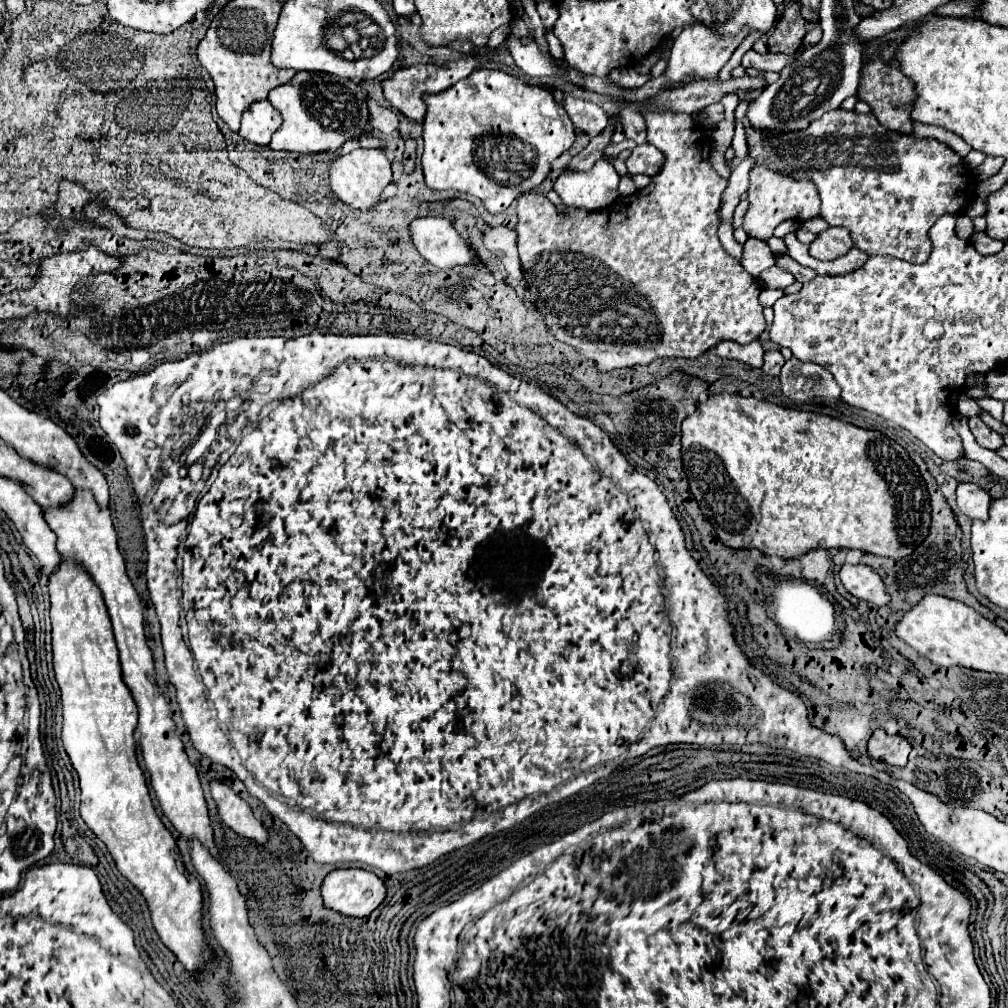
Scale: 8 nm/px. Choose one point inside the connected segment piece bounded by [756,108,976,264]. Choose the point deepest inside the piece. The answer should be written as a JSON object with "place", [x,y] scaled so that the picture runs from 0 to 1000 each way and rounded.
{"place":[881,188]}

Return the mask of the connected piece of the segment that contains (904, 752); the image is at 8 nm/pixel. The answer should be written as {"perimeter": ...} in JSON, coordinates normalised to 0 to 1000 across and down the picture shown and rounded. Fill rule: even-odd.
{"perimeter":[[[871,722],[861,736],[861,748],[867,754],[879,756],[881,760],[899,760],[903,748],[903,736],[893,728],[883,730],[875,722]]]}

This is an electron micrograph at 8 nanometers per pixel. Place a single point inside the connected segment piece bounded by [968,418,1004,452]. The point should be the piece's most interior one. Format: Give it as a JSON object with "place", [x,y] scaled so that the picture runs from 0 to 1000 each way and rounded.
{"place":[978,434]}

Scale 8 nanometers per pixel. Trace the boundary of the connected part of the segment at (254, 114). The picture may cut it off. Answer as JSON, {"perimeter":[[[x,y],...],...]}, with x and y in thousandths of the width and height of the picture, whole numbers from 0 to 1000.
{"perimeter":[[[260,99],[250,103],[250,107],[242,111],[238,135],[242,139],[248,139],[250,143],[266,145],[270,133],[278,127],[278,123],[280,123],[278,111],[266,99]]]}

